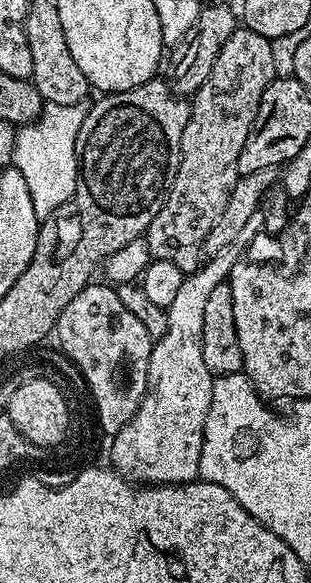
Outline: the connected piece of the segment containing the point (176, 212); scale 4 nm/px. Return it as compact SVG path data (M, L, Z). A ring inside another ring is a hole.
M245 26L236 27L235 32L229 34L229 42L221 46L221 54L217 54L217 62L213 62L209 78L205 78L195 95L190 97L191 113L189 122L185 122L185 130L181 134L179 169L175 172L175 182L167 194L167 201L163 203L161 210L157 210L157 218L153 218L145 233L154 259L173 262L185 274L199 269L205 256L209 230L213 230L213 226L221 218L225 202L229 202L229 194L233 194L233 186L239 181L237 158L241 158L241 146L245 146L245 138L249 138L249 130L253 130L257 106L261 106L261 94L265 94L274 79L276 75L273 70L271 41Z

